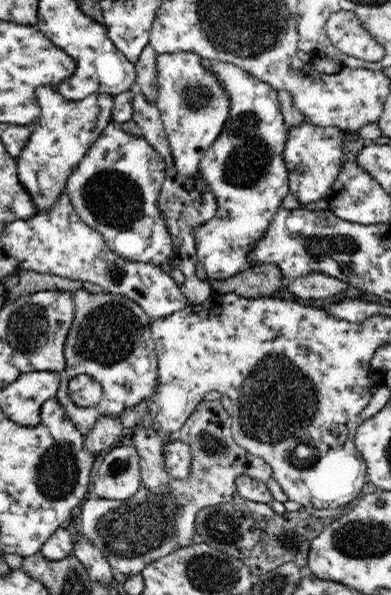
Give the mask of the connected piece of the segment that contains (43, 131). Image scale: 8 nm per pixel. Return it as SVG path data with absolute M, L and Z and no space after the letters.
M43 87L36 91L36 100L39 104L41 115L34 125L34 131L16 157L18 178L25 190L31 193L31 200L36 204L36 213L43 213L55 205L59 195L49 195L53 191L41 193L35 183L35 171L47 169L65 190L65 179L71 175L87 150L103 131L113 122L112 107L115 97L105 94L92 94L81 100L64 99L55 87Z

